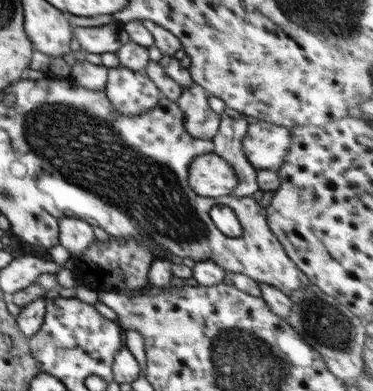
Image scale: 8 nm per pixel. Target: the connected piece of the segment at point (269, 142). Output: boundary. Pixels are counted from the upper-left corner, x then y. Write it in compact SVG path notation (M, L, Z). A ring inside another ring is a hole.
M270 122L250 123L242 140L242 150L256 170L278 170L290 150L290 130Z

